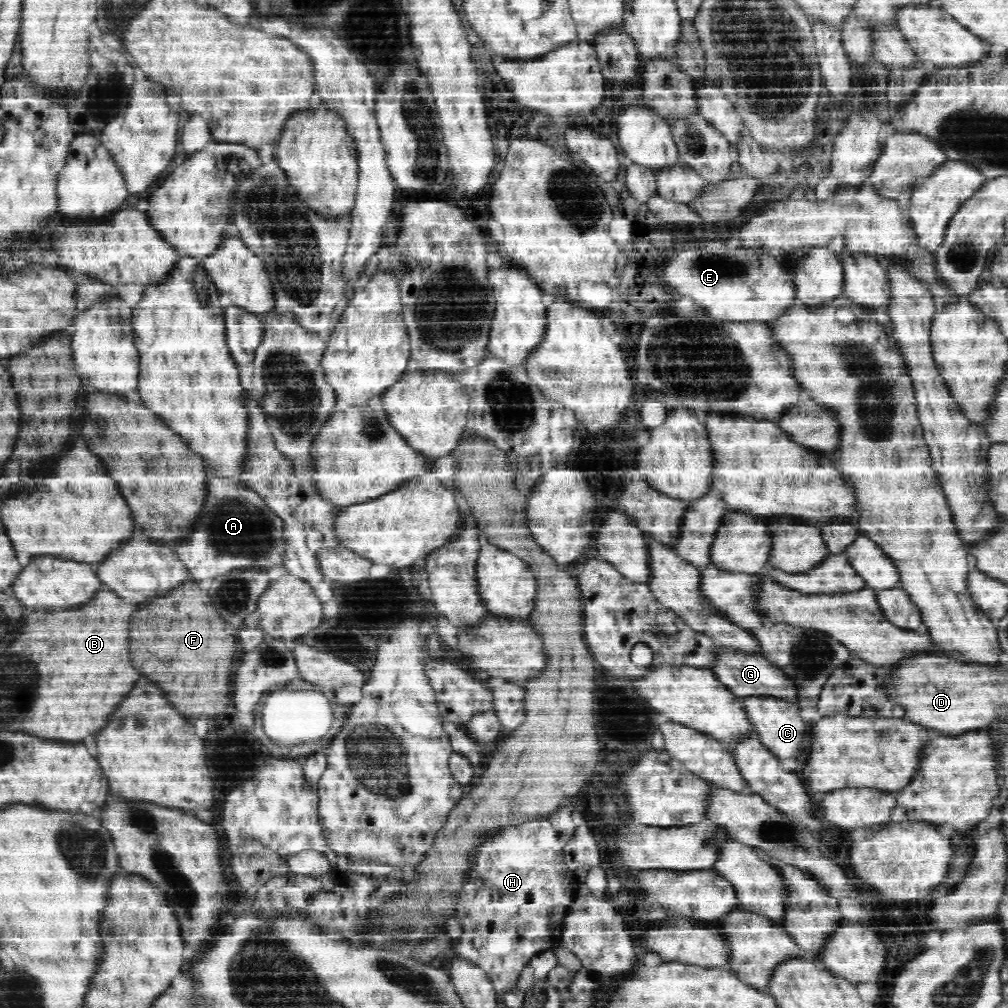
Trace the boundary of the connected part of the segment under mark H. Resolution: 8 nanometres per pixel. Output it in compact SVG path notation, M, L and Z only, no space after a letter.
M568 806L558 807L534 822L500 831L479 852L478 863L467 884L468 892L463 892L456 914L464 922L466 932L453 952L485 970L500 1001L530 958L559 943L556 938L562 934L568 906L574 898L552 896L574 896L578 888L572 882L576 880L574 872L564 864L564 850L560 850L573 837L575 829Z

